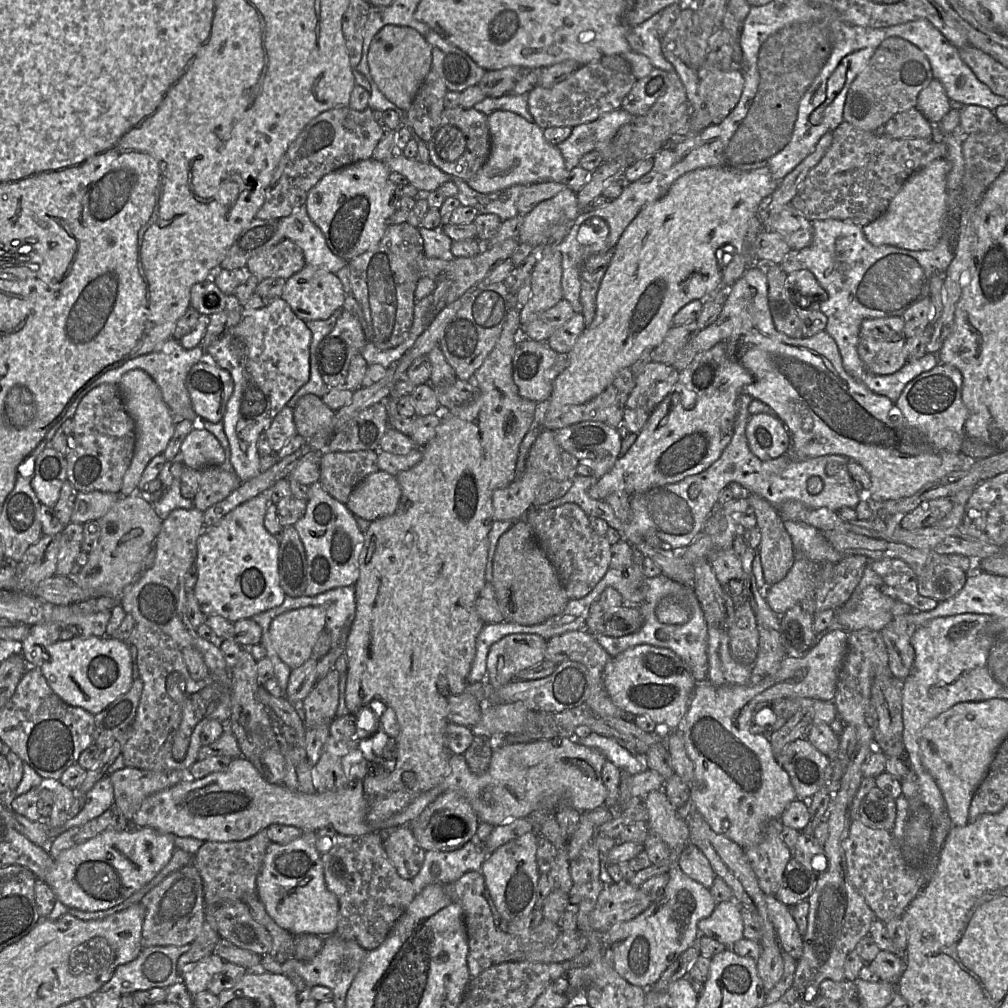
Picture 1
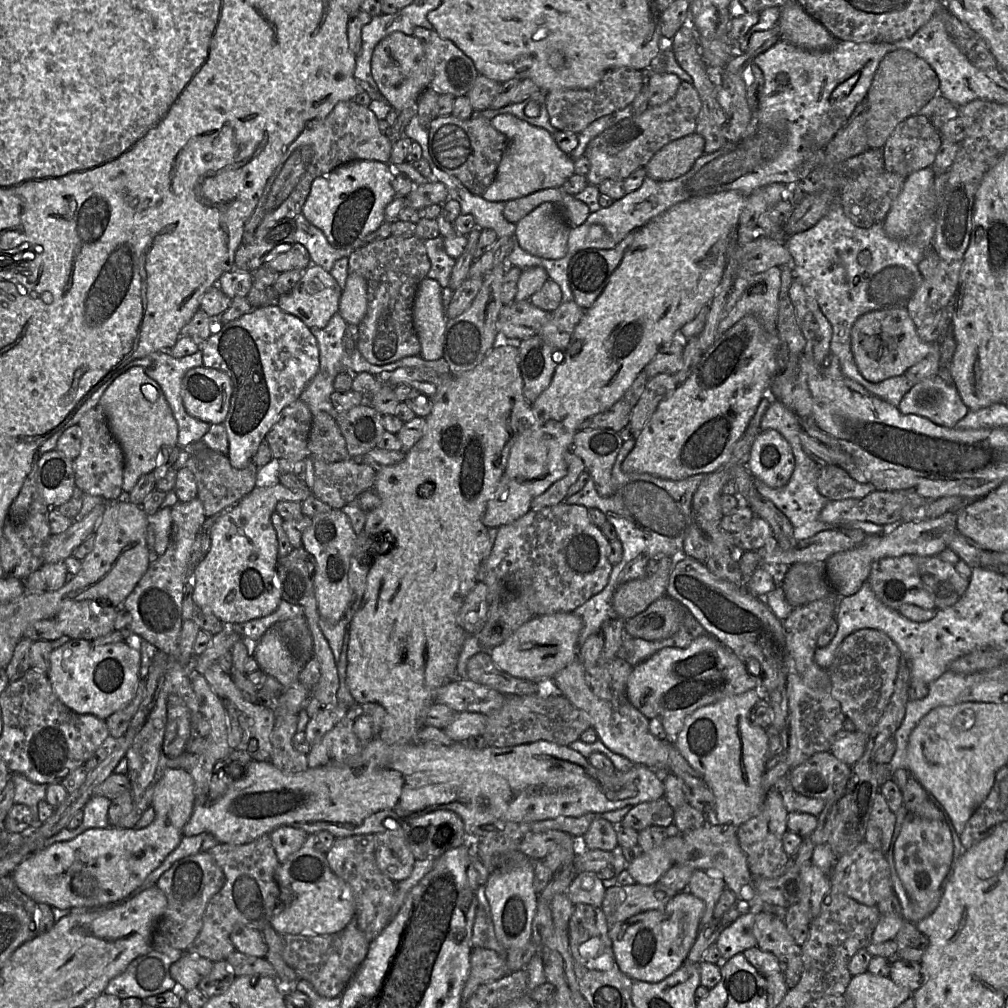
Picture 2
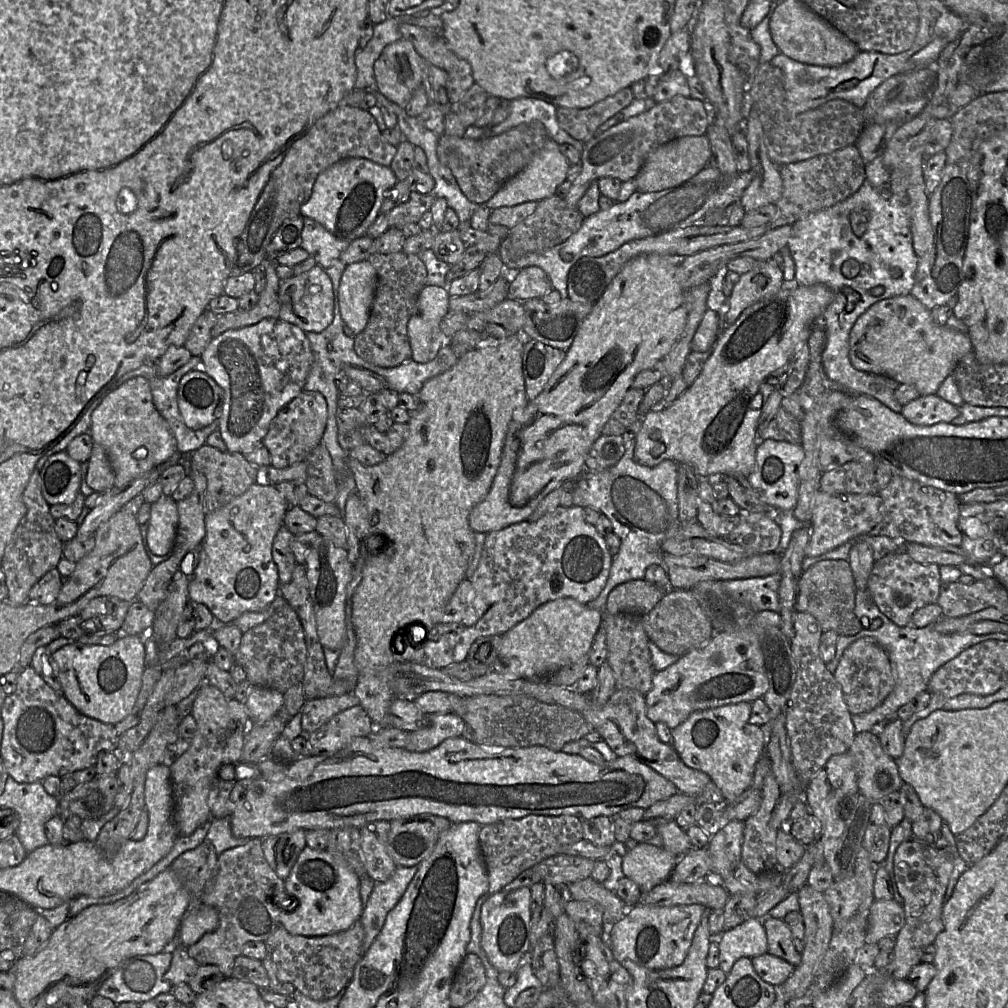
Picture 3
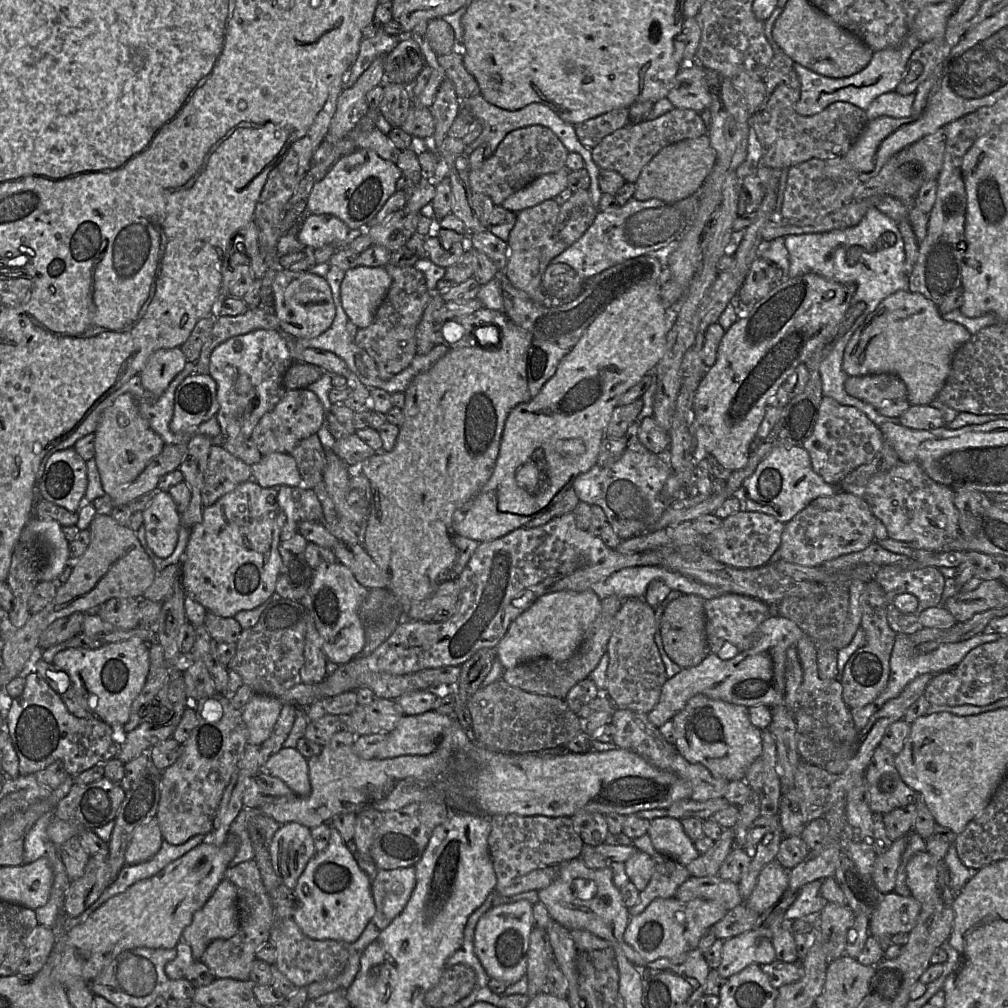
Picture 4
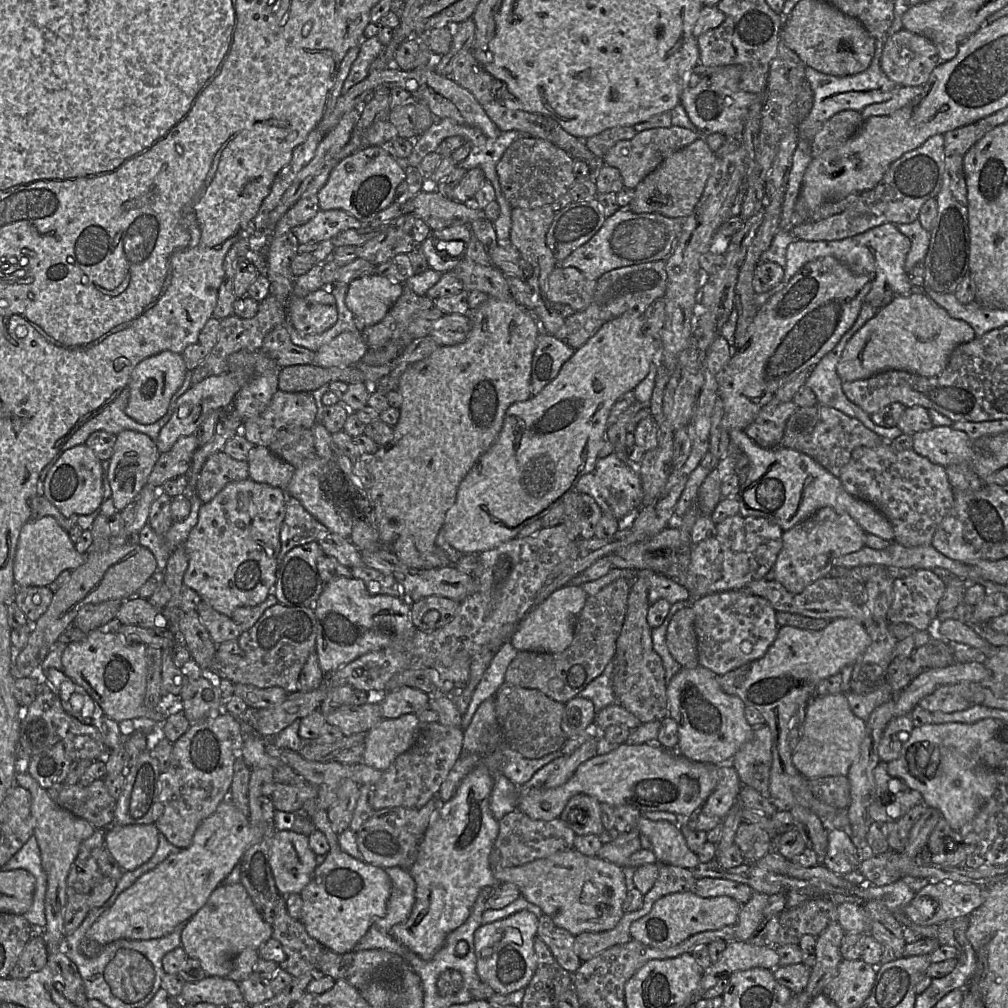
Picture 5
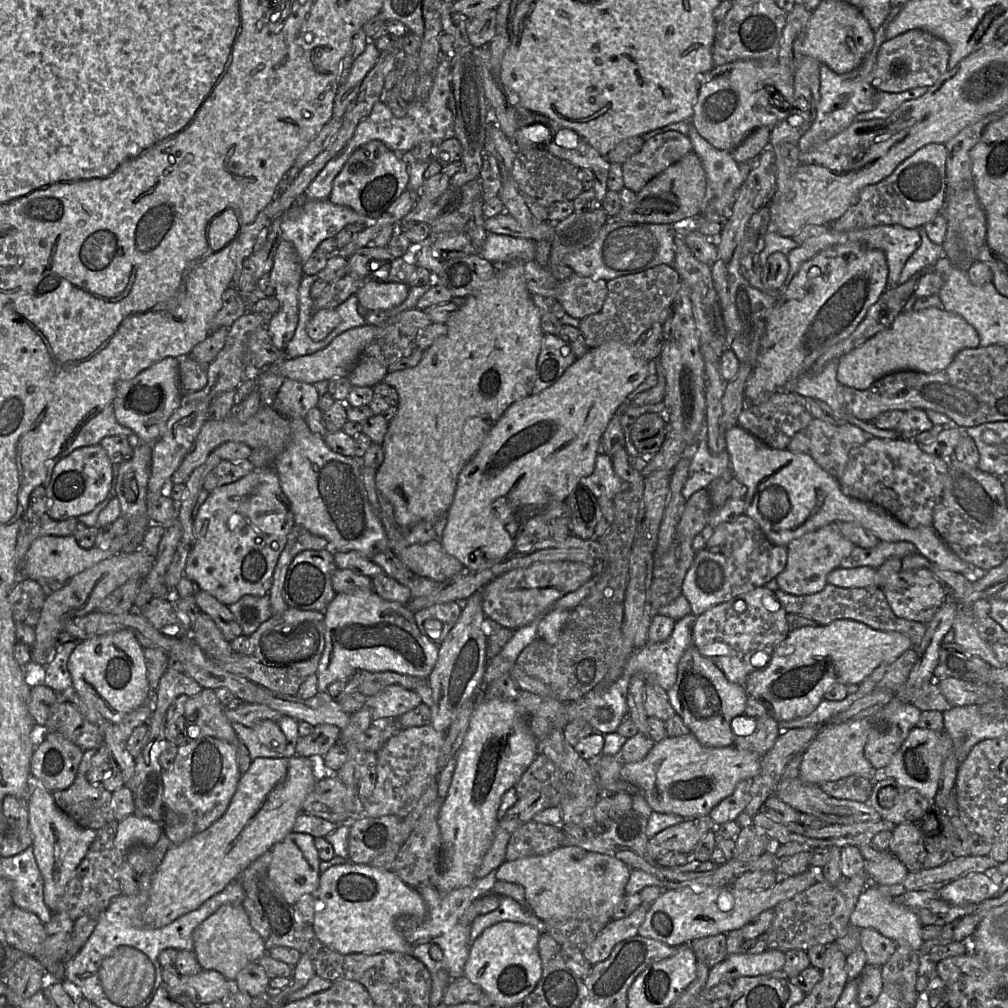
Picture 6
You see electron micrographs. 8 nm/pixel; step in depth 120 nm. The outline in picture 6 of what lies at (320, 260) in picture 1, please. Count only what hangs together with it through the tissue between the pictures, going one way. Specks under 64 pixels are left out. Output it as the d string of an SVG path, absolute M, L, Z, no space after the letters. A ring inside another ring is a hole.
M297 199L291 208L282 216L280 228L282 239L292 243L300 263L303 265L313 252L318 249L322 241L334 238L346 225L361 224L368 227L375 223L375 221L376 219L362 216L349 207L333 204L328 199Z

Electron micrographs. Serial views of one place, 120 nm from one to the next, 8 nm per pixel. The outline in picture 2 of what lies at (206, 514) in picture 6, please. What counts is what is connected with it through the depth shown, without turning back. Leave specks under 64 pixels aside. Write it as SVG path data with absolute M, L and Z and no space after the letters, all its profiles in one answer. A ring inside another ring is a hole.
M280 482L269 486L255 486L247 495L241 498L230 509L218 516L216 522L210 529L210 547L205 557L196 566L193 572L192 582L192 600L198 609L210 610L224 625L231 625L242 623L251 619L259 618L270 614L278 606L281 600L281 593L279 588L279 580L277 575L277 539L275 530L271 524L271 515L275 512L276 504L279 501L297 501L301 502L301 497L296 495L294 491L290 490Z

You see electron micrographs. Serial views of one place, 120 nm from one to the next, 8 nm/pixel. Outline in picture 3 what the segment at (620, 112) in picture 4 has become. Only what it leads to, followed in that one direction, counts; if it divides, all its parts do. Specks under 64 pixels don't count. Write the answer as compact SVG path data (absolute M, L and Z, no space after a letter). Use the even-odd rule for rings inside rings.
M631 86L625 87L588 108L557 107L557 121L574 139L586 143L596 135L600 125L629 106L634 99Z

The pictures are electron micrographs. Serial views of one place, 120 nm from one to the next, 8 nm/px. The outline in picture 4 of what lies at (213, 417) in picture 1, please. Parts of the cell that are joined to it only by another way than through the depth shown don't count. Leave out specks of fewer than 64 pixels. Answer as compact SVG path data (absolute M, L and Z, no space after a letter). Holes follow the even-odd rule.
M195 372L177 387L174 414L170 422L173 433L195 432L198 426L217 414L217 384L207 374Z

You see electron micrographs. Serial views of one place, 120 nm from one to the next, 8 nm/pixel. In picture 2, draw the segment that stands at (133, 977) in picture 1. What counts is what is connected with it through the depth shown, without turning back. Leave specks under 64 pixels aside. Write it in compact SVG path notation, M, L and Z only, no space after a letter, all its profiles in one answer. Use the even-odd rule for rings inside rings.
M152 949L145 955L139 956L136 959L134 959L128 965L128 967L124 972L111 979L108 985L106 986L104 993L116 995L122 1000L124 998L129 998L129 997L137 997L140 999L145 999L149 996L173 990L175 986L177 990L179 990L179 987L176 985L176 981L170 975L170 966L176 961L178 961L180 957L184 954L184 952L185 951L181 950L172 950L168 953L163 953Z

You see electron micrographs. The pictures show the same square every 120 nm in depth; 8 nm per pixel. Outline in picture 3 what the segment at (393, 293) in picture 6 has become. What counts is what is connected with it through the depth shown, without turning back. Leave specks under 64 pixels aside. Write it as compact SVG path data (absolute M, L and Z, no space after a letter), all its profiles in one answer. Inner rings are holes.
M367 260L347 265L342 274L339 310L344 324L355 335L367 325L377 281L377 271Z

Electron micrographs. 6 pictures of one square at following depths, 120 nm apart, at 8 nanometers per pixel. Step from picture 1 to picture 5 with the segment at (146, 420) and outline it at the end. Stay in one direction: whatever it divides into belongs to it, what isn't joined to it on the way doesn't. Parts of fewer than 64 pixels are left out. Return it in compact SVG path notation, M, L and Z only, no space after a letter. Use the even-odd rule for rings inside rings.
M124 430L116 435L114 451L108 460L108 481L116 511L122 511L126 505L137 498L146 486L160 454L156 442L144 433Z

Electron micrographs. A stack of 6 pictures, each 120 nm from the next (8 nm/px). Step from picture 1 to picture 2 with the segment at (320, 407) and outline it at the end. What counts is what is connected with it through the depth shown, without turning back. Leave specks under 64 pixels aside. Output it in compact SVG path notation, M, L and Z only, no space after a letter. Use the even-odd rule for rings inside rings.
M324 411L313 415L308 450L312 459L326 462L351 458L336 419Z

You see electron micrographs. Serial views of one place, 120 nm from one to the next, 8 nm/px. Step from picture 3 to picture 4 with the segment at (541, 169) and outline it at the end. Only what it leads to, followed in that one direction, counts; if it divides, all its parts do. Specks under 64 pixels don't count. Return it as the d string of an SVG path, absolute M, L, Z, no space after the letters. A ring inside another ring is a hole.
M564 167L555 173L542 175L506 198L501 206L517 213L546 200L554 199L567 188L569 172L568 168Z

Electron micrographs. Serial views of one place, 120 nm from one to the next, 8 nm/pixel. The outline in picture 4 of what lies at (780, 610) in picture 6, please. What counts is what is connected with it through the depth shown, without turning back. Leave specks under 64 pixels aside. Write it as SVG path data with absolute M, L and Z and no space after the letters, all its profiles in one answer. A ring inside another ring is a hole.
M724 594L705 600L705 633L710 653L721 659L731 659L751 648L756 642L756 632L762 622L774 613L771 607L756 598L738 594Z

